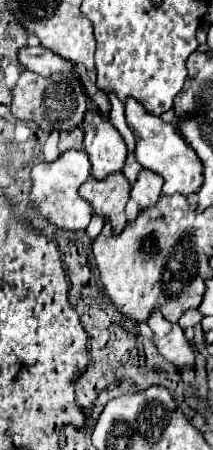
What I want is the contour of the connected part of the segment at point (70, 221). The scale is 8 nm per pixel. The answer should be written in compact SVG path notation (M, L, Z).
M67 150L55 162L41 162L31 170L33 188L29 200L39 212L53 222L57 228L65 230L85 230L93 218L93 208L79 196L79 186L91 176L91 162L83 150Z

